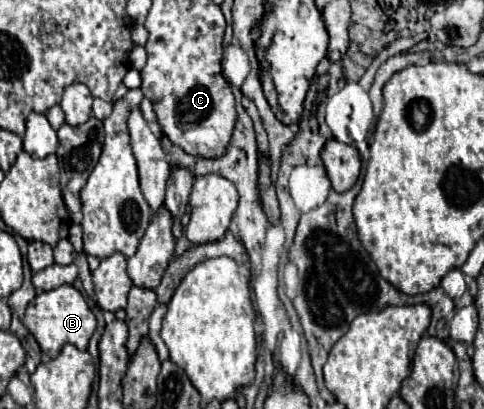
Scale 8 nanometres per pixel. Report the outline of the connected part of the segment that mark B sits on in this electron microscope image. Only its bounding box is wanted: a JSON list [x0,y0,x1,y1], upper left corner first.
[23,284,97,358]

